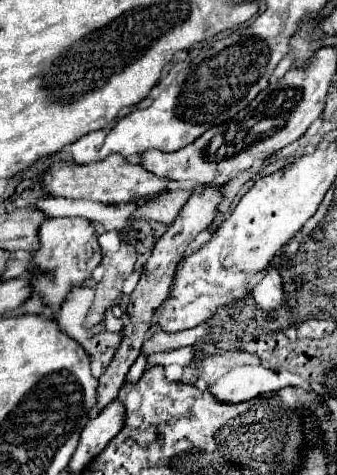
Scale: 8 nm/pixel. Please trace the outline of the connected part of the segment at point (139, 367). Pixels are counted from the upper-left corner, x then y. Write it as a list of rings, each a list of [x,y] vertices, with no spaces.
[[[140,355],[138,359],[133,363],[126,377],[126,381],[128,383],[138,382],[146,369],[147,358],[148,356]]]

